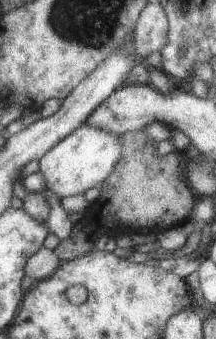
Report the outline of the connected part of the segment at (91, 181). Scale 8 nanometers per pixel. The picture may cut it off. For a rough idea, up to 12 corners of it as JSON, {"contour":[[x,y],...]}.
{"contour":[[84,124],[39,158],[67,202],[111,175],[119,135]]}

